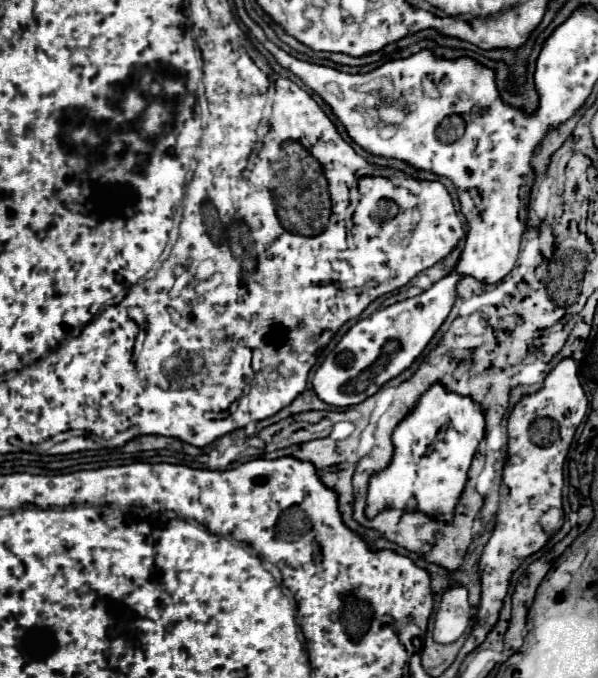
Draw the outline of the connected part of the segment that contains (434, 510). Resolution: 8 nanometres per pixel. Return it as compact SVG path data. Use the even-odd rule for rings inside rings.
M433 384L419 398L417 408L395 428L393 460L383 472L371 478L365 514L373 518L385 508L399 508L409 512L421 510L429 516L449 522L465 488L467 470L483 434L485 418L479 406L469 396L459 396L447 392L441 384ZM449 430L453 432L443 434Z

